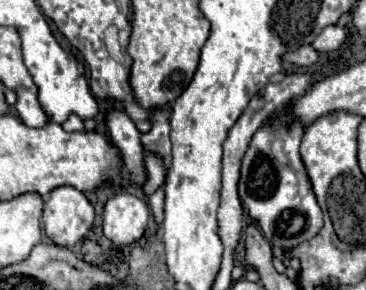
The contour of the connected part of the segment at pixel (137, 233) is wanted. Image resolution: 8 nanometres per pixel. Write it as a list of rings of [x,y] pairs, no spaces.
[[[118,192],[106,204],[102,212],[102,232],[116,246],[130,246],[142,238],[150,220],[150,208],[146,200]]]

